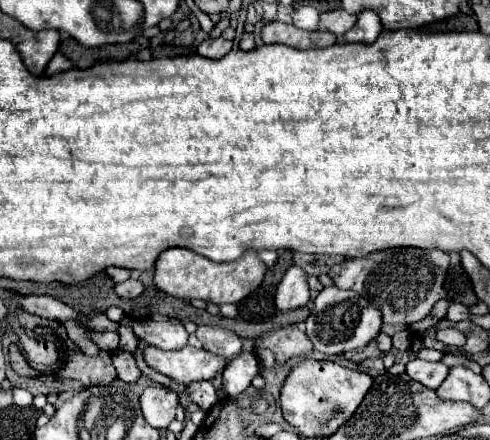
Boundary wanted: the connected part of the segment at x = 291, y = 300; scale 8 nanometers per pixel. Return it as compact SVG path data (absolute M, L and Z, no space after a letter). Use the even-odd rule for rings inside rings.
M291 265L277 287L275 305L279 311L291 311L305 307L307 303L309 303L307 273L299 265Z

